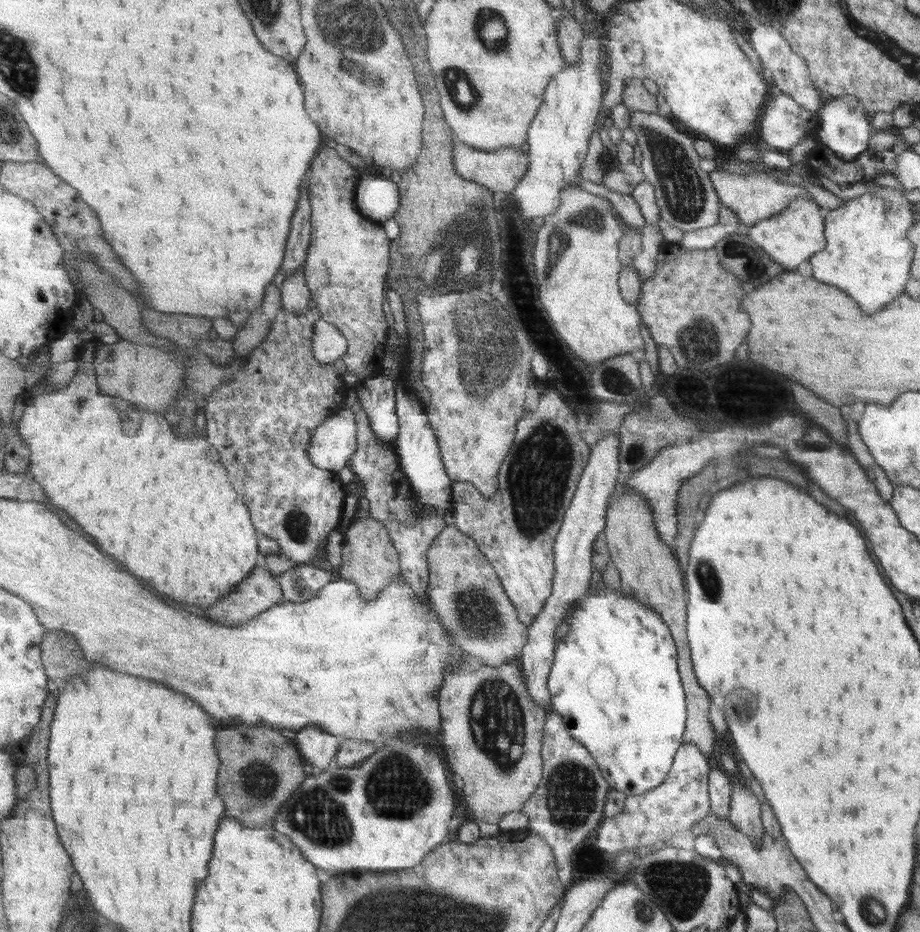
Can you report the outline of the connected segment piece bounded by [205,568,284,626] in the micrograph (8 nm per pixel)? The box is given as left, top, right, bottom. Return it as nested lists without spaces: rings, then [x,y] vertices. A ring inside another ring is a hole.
[[[255,568],[235,591],[206,608],[211,620],[219,624],[242,624],[283,601],[278,578],[267,568]]]

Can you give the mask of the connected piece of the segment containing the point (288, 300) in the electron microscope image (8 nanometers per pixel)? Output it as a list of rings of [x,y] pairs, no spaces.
[[[303,268],[285,276],[281,289],[284,314],[289,313],[294,318],[297,313],[307,313],[312,294]]]

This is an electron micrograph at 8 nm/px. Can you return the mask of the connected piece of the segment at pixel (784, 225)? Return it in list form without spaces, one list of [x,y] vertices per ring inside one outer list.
[[[797,195],[783,207],[783,210],[762,221],[757,221],[749,227],[746,235],[761,250],[779,265],[783,265],[785,271],[794,272],[798,264],[809,260],[813,253],[823,250],[826,240],[824,239],[824,212],[813,199],[805,199]]]

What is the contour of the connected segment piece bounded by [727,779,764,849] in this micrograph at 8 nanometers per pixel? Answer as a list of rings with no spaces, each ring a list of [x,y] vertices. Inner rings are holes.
[[[733,779],[731,783],[731,796],[729,801],[729,821],[735,829],[751,838],[751,843],[759,849],[759,841],[763,837],[763,828],[760,821],[760,802],[746,787]]]

